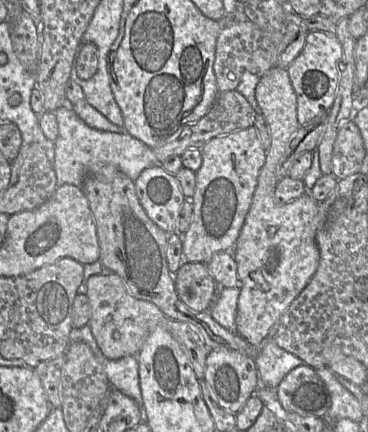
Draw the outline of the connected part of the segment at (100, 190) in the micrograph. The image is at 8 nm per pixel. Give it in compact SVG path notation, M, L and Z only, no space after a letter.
M118 174L112 181L87 176L81 188L87 197L96 226L99 260L105 269L121 278L132 296L153 303L172 320L188 323L208 349L231 349L256 357L260 346L253 346L237 333L228 331L212 318L209 311L193 311L179 300L167 263L169 234L147 216L137 198L134 183L127 175Z

